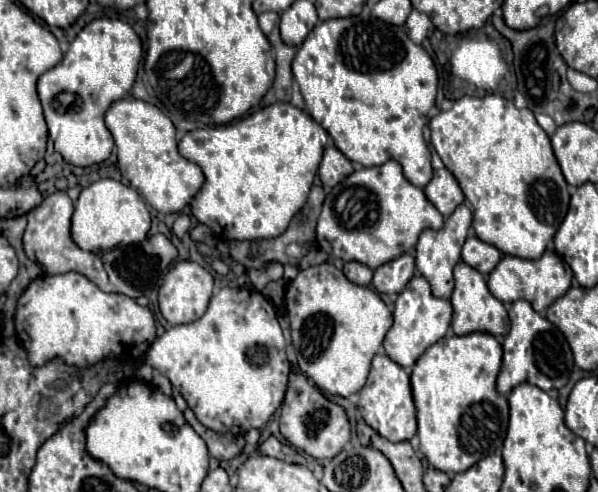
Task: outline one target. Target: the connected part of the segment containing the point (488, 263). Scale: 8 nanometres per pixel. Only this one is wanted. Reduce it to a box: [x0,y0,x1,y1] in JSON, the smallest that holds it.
[462,236,502,276]

